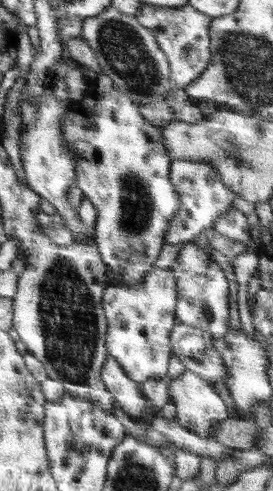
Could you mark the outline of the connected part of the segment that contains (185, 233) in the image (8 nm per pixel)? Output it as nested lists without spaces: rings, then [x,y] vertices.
[[[173,160],[170,165],[170,180],[180,199],[180,208],[169,221],[166,231],[166,243],[183,244],[195,240],[199,233],[209,230],[220,215],[228,213],[234,207],[235,199],[240,195],[231,191],[221,179],[218,171],[205,162]]]

